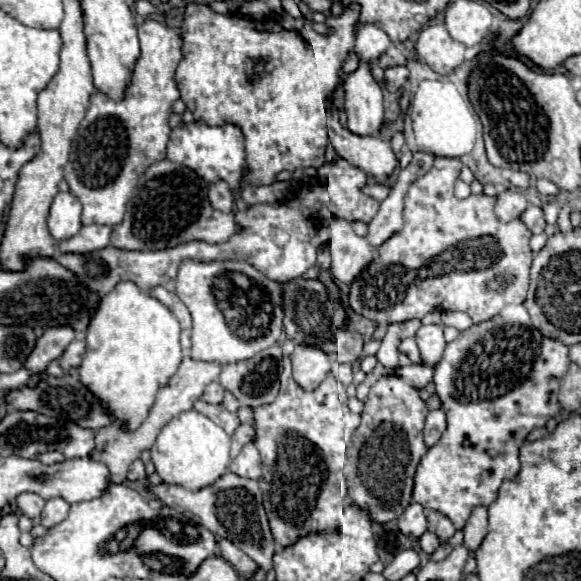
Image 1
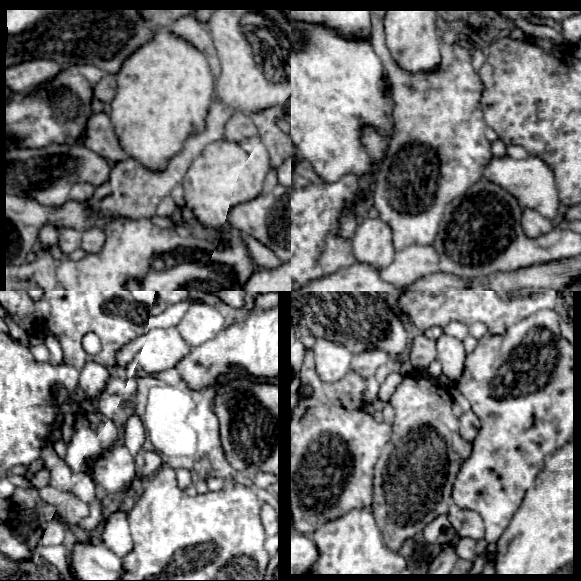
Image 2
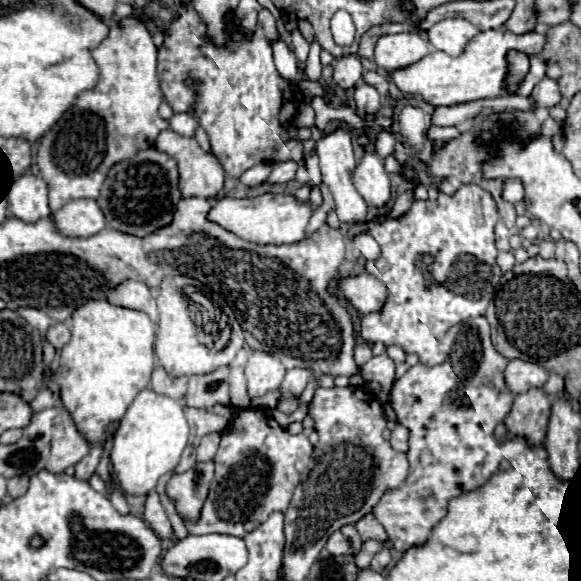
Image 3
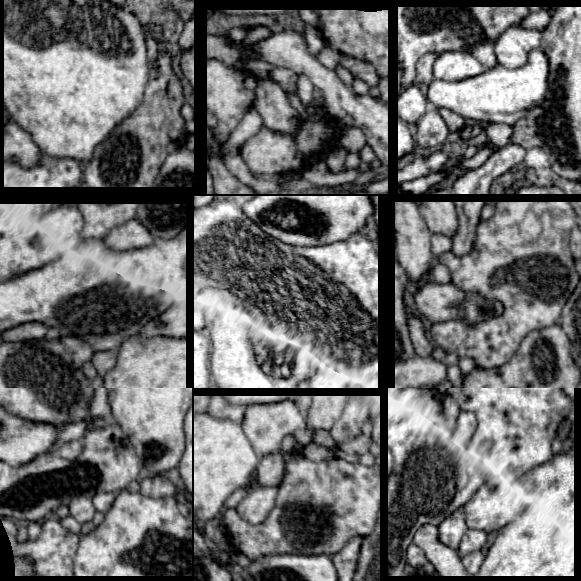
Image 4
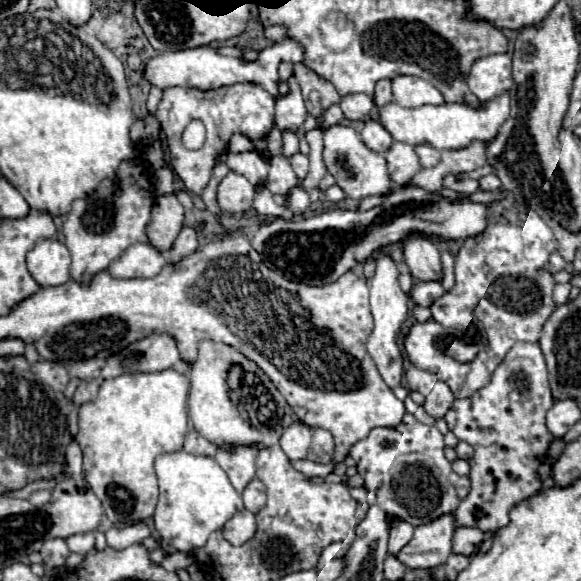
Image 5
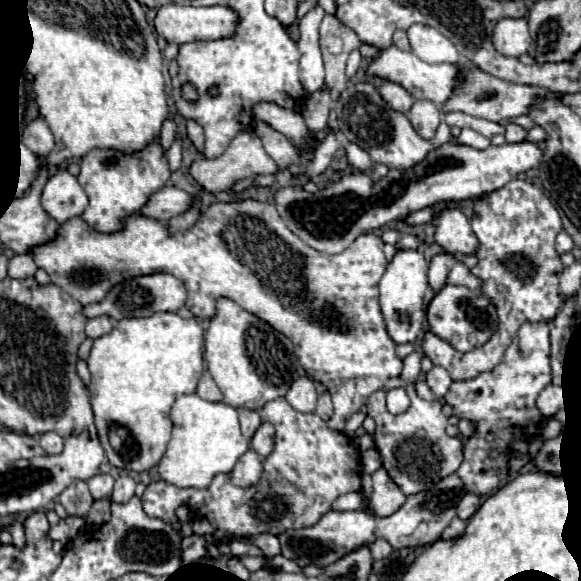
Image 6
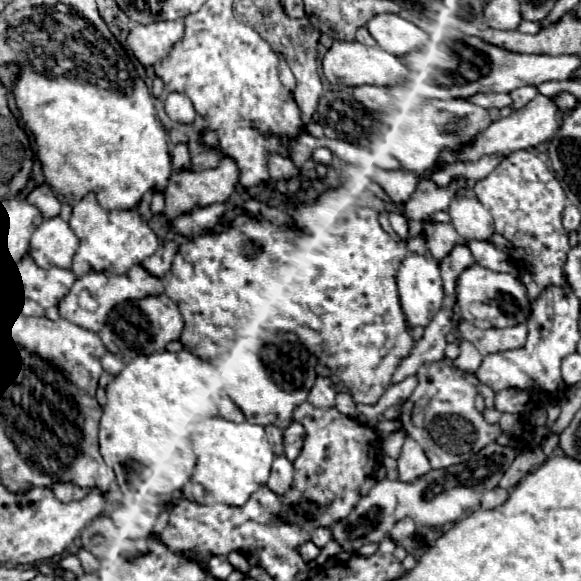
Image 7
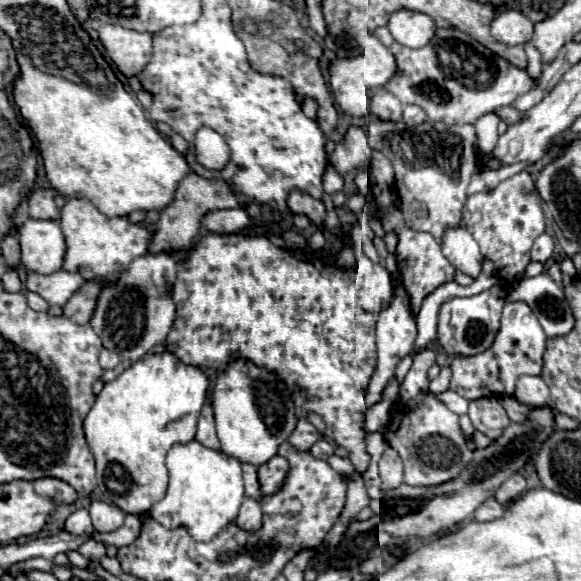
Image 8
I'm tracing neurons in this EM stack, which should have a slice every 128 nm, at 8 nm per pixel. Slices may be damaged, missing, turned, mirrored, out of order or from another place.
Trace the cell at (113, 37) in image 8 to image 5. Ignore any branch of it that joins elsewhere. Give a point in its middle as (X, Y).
(204, 68)

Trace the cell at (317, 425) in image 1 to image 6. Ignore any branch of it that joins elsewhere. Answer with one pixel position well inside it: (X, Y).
(312, 462)

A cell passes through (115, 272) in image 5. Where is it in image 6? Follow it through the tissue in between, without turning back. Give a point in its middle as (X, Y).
(169, 201)

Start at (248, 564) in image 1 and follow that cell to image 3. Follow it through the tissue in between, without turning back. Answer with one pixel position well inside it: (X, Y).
(154, 515)

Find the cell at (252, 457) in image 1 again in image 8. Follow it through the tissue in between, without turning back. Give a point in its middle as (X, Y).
(273, 474)

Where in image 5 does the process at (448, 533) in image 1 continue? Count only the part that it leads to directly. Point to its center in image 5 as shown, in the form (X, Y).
(432, 544)

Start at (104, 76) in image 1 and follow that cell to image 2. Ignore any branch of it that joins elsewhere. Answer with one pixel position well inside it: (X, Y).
(410, 21)

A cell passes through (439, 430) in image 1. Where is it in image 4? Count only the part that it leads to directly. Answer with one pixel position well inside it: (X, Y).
(466, 424)

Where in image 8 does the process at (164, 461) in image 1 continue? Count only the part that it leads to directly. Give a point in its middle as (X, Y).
(204, 492)

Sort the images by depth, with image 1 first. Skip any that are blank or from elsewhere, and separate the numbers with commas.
1, 2, 3, 4, 5, 6, 7, 8

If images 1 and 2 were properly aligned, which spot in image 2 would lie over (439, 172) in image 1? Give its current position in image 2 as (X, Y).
(167, 474)

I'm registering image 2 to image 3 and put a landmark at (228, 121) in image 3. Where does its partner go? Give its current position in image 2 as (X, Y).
(554, 147)

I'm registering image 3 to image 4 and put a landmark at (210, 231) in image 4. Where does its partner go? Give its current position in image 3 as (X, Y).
(184, 230)

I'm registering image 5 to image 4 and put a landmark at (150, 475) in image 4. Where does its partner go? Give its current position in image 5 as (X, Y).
(122, 518)

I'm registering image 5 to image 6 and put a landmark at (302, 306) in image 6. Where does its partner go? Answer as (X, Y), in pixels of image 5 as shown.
(290, 353)

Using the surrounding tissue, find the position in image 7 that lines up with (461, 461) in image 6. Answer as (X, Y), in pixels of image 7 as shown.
(494, 438)

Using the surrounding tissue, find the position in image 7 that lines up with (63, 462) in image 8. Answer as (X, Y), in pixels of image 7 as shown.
(80, 473)

